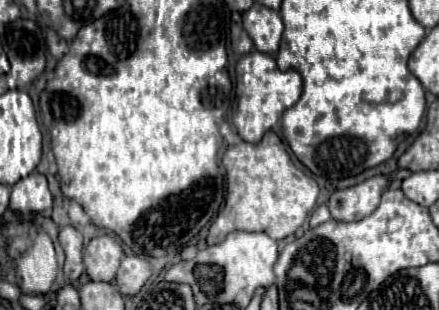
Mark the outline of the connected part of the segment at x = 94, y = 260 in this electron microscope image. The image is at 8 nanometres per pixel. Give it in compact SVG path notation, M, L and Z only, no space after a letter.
M104 234L104 236L92 238L90 244L84 248L84 268L88 278L112 282L122 256L124 256L122 246L116 242L114 236Z

